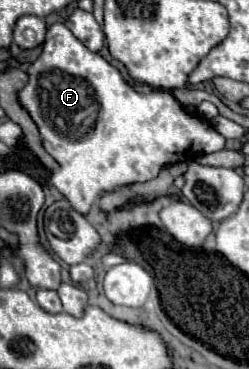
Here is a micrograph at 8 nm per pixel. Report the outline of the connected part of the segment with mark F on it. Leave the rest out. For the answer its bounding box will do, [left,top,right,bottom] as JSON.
[19,22,225,214]

